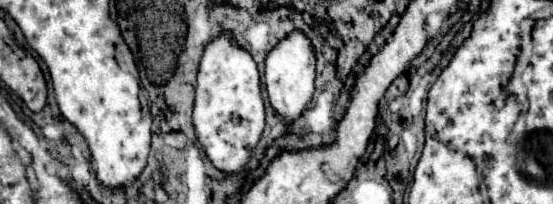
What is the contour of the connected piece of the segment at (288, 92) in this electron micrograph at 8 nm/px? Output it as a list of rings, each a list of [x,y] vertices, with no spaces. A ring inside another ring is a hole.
[[[302,31],[290,33],[284,41],[280,41],[266,57],[266,87],[268,87],[268,99],[274,111],[286,119],[286,121],[296,121],[302,117],[306,107],[312,101],[314,95],[314,67],[316,67],[316,57],[312,51],[312,43]]]

